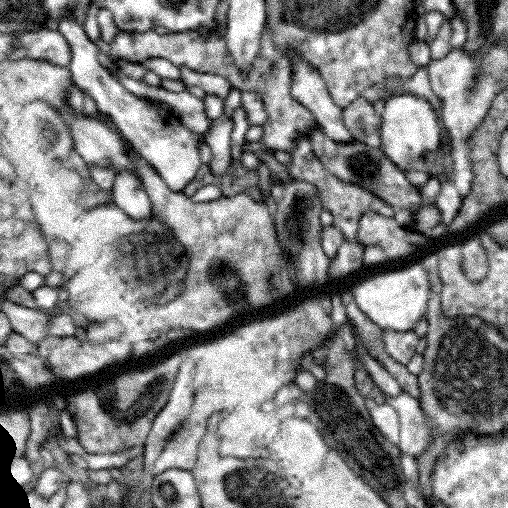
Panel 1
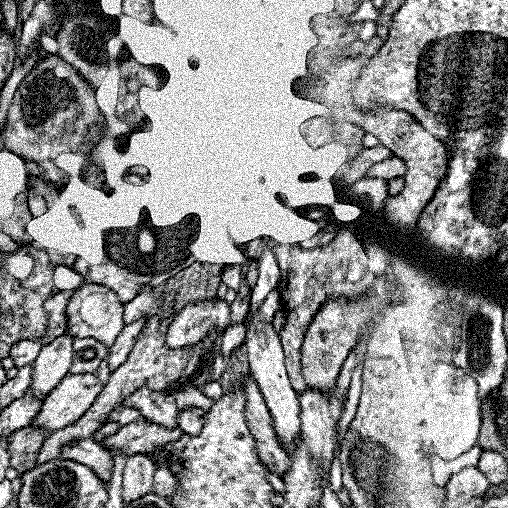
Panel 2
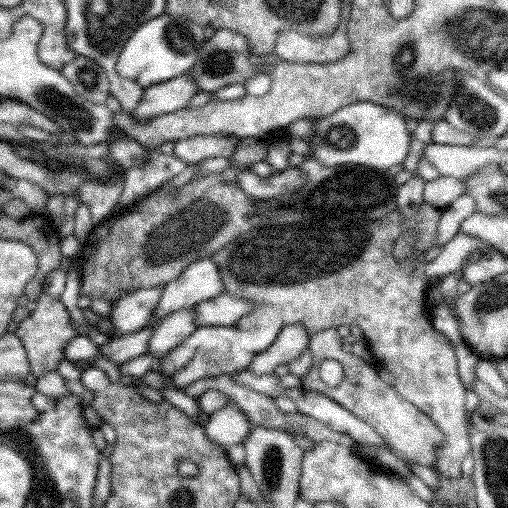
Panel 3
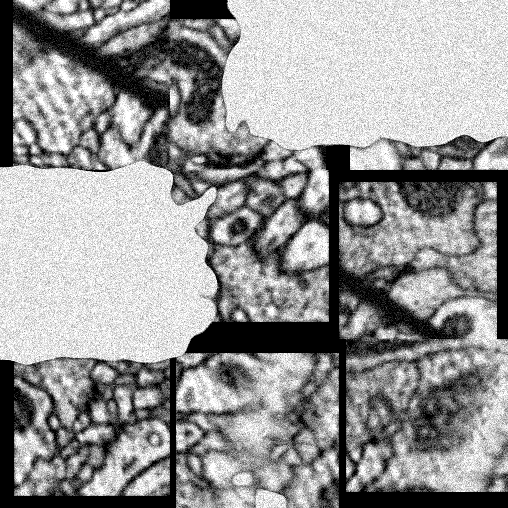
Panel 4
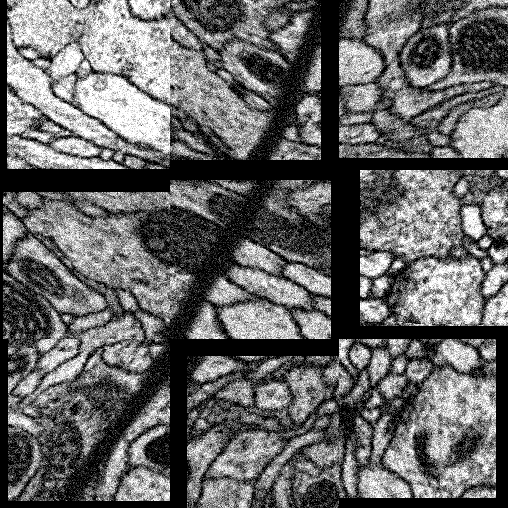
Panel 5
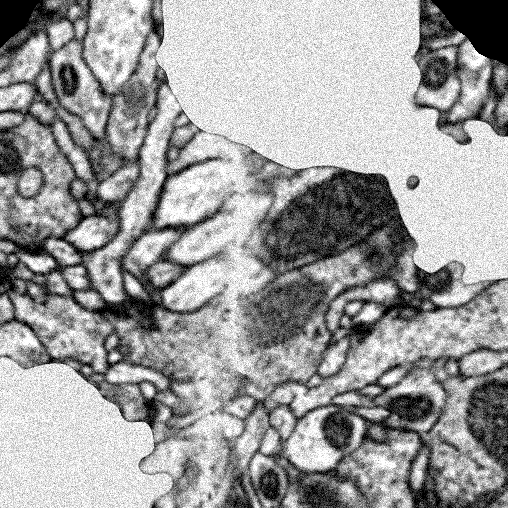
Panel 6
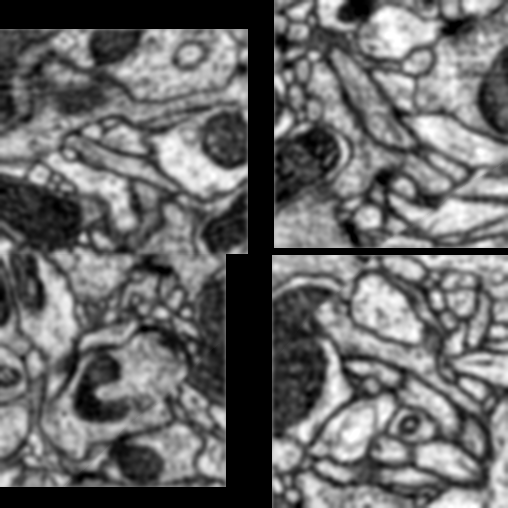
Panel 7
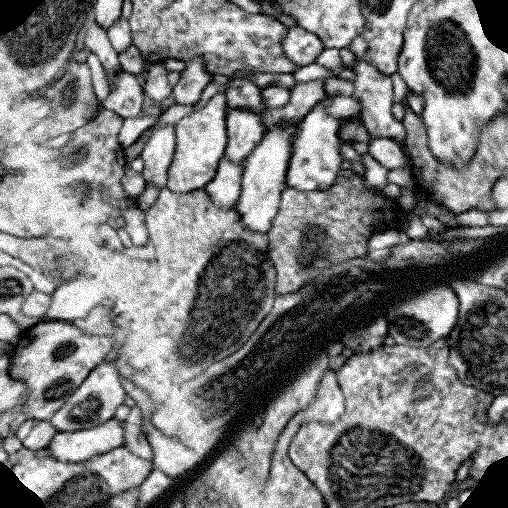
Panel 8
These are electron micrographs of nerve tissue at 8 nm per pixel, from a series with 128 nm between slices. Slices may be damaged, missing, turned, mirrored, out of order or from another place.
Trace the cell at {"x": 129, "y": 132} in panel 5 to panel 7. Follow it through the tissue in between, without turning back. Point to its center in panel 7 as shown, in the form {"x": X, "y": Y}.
{"x": 217, "y": 151}

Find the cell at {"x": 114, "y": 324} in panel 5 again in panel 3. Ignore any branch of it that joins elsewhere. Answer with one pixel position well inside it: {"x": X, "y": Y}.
{"x": 487, "y": 311}

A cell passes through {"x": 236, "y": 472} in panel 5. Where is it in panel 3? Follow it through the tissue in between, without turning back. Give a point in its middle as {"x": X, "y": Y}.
{"x": 332, "y": 473}

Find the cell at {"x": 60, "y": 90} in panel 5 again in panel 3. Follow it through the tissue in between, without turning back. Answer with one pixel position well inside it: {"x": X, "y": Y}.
{"x": 424, "y": 131}

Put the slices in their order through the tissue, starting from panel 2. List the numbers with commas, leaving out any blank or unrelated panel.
2, 7, 1, 4, 8, 3, 6, 5

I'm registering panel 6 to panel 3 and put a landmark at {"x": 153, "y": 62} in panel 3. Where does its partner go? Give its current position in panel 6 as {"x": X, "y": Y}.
{"x": 308, "y": 436}

